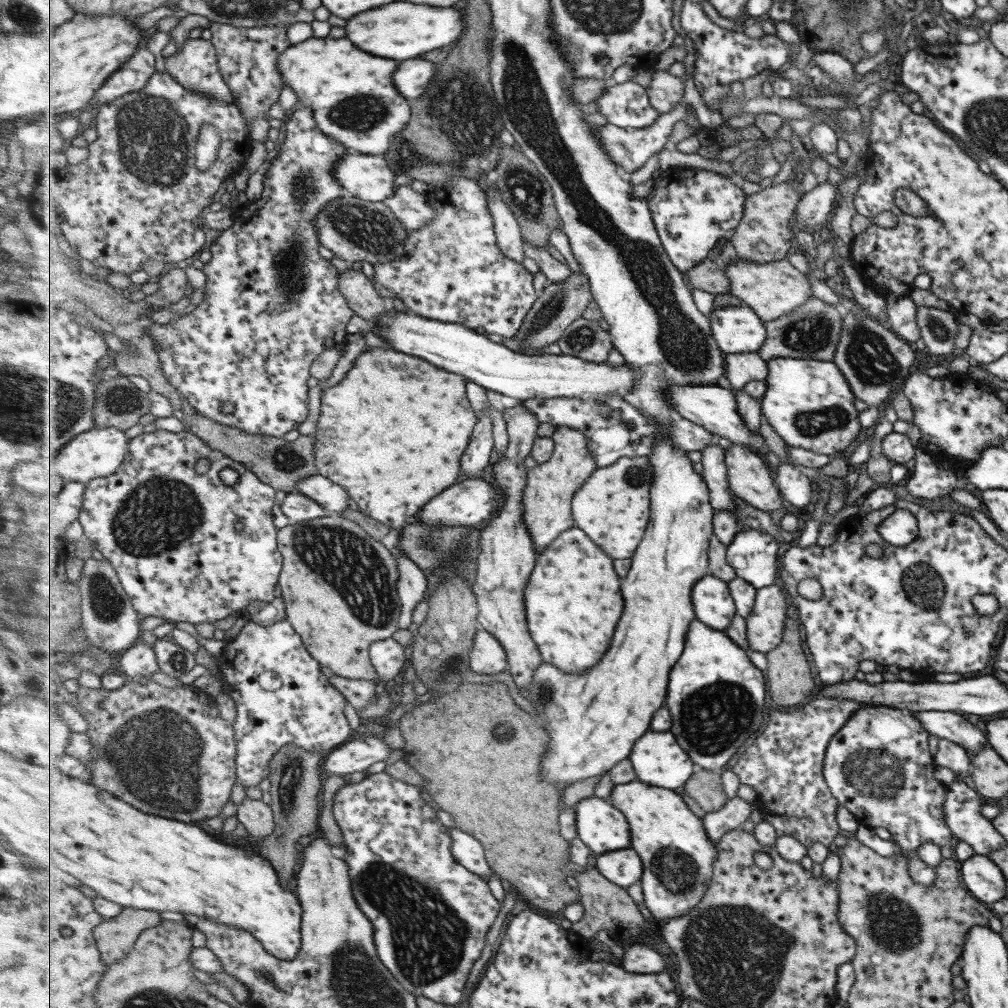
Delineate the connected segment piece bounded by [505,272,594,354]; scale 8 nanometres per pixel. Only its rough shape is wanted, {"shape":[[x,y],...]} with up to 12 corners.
{"shape":[[583,272],[547,282],[519,332],[531,354],[581,319],[594,296]]}

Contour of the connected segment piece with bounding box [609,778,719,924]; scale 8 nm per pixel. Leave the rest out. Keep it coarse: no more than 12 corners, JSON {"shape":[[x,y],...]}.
{"shape":[[636,778],[609,800],[631,820],[659,923],[706,896],[718,847],[678,790]]}

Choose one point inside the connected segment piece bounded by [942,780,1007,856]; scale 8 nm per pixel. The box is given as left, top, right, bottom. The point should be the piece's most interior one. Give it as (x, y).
(961, 804)

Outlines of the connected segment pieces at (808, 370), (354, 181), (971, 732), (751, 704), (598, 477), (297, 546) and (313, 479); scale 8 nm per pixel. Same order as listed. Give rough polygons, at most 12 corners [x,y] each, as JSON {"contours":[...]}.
{"contours":[[[771,359],[760,400],[787,446],[840,455],[859,430],[833,361]],[[349,152],[335,168],[345,192],[390,199],[395,173],[383,155]],[[918,711],[928,734],[977,752],[986,742],[981,725],[962,714]],[[695,619],[671,672],[675,736],[720,772],[764,726],[764,670]],[[650,456],[597,468],[575,526],[633,558],[651,520]],[[340,515],[279,529],[286,616],[323,669],[380,674],[398,559]],[[317,473],[296,490],[330,512],[348,509],[345,488]]]}

